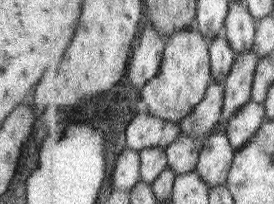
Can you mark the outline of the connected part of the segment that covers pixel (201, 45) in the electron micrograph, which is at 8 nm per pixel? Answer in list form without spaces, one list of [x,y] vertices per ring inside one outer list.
[[[197,27],[181,30],[169,37],[161,73],[151,79],[141,91],[148,104],[149,113],[168,121],[181,123],[208,97],[210,87],[216,82],[212,67],[213,38]]]

